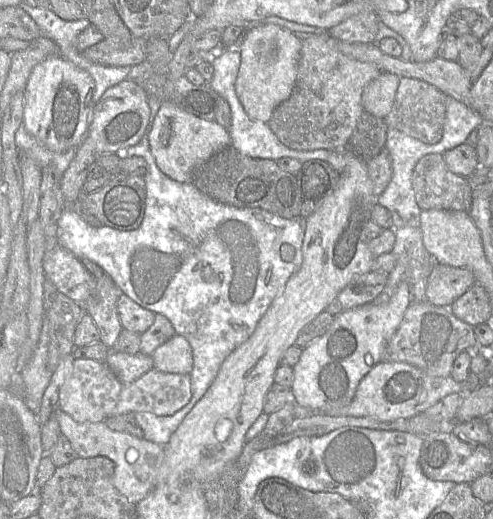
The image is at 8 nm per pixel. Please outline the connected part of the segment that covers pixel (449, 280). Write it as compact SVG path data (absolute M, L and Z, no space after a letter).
M435 263L427 280L426 301L450 307L474 283L475 277L468 269Z

